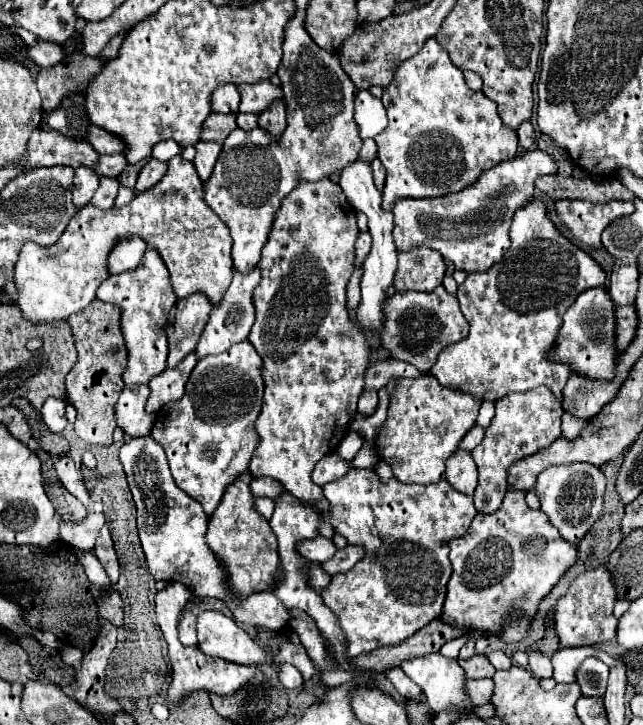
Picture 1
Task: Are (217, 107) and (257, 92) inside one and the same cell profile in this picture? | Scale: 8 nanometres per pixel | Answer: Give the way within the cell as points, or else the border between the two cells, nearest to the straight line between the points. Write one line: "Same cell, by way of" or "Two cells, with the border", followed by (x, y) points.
Two cells, with the border (237, 84), (237, 88), (241, 97), (239, 112)

